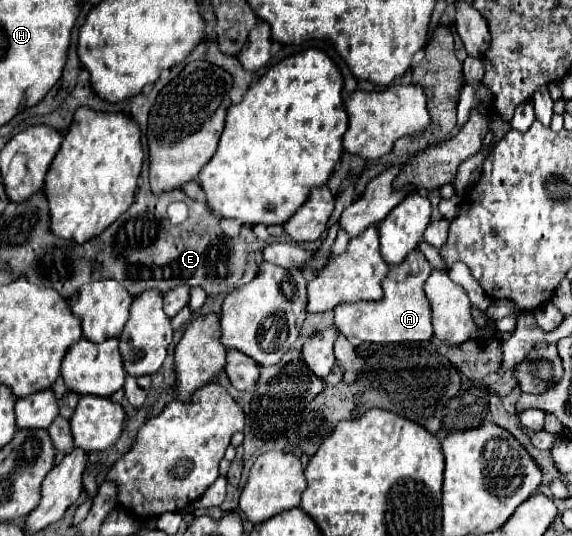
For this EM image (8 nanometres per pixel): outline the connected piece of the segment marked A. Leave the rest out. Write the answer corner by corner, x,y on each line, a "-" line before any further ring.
414,249
408,253
404,263
390,267
382,279
384,297
380,301
358,301
340,303
334,309
334,325
344,337
360,337
372,343
400,343
400,341
424,341
434,335
430,321
430,305
424,297
424,281
430,277
432,267
426,257

